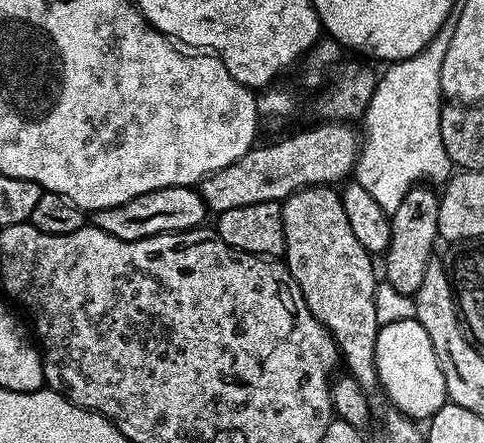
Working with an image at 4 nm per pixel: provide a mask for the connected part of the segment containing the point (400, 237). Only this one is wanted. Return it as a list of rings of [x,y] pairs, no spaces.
[[[432,187],[412,188],[400,203],[398,209],[391,213],[390,243],[382,254],[382,277],[390,287],[402,295],[411,297],[422,287],[422,278],[426,276],[426,267],[434,260],[432,248],[438,245],[438,207],[440,199],[437,190]]]

